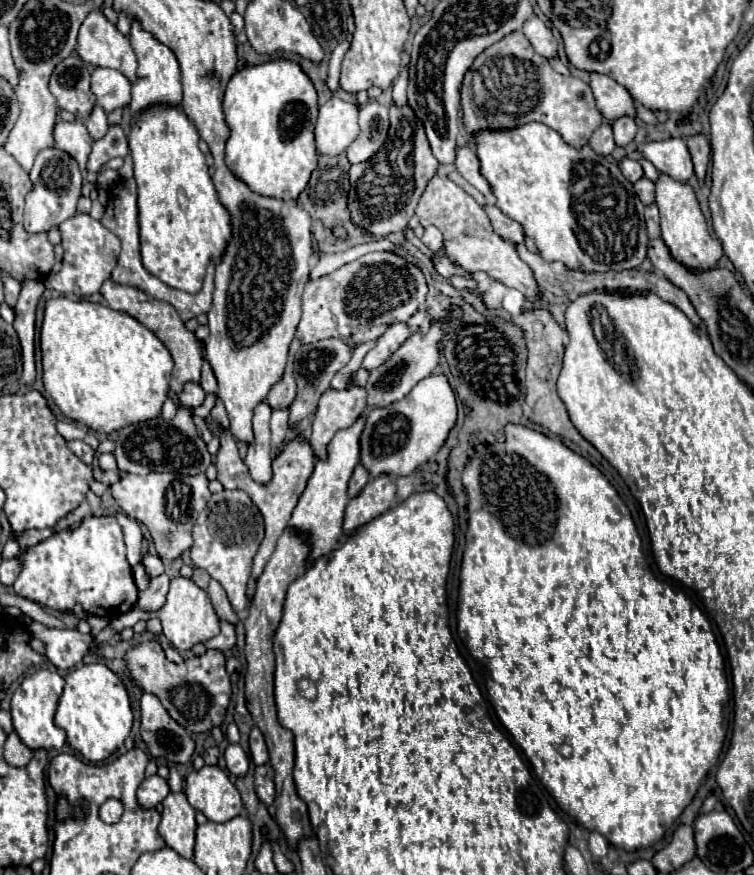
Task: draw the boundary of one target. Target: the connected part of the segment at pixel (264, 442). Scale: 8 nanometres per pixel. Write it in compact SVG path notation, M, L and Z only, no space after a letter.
M262 400L254 408L252 416L252 430L254 430L254 440L248 444L248 454L244 458L250 474L258 482L270 480L270 404L268 400Z

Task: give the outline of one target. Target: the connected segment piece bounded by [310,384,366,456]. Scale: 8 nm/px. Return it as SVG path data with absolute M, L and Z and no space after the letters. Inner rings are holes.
M352 384L344 390L328 388L318 402L310 446L316 456L326 454L326 444L332 440L334 432L340 428L348 428L354 420L366 410L366 388Z

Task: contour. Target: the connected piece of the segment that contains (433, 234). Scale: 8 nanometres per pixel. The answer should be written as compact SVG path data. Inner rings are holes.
M428 226L424 230L424 236L422 236L422 244L428 246L432 252L442 252L444 248L444 242L442 242L442 232L434 226Z

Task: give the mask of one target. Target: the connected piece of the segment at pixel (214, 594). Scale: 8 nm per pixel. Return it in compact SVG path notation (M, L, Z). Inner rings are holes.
M210 580L210 586L208 586L208 590L206 590L206 592L208 592L210 600L212 600L212 606L214 606L214 610L216 610L218 618L236 626L236 624L240 622L240 618L238 618L238 614L234 612L234 608L230 606L228 596L226 596L226 592L224 592L224 588L222 588L216 580Z

